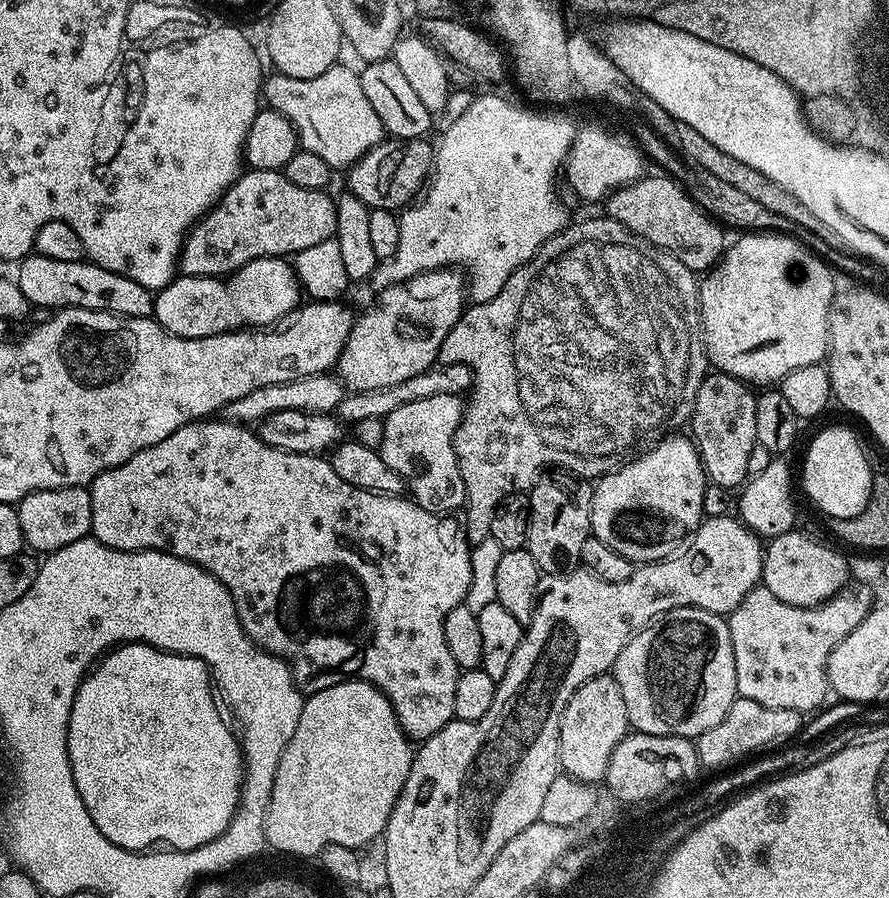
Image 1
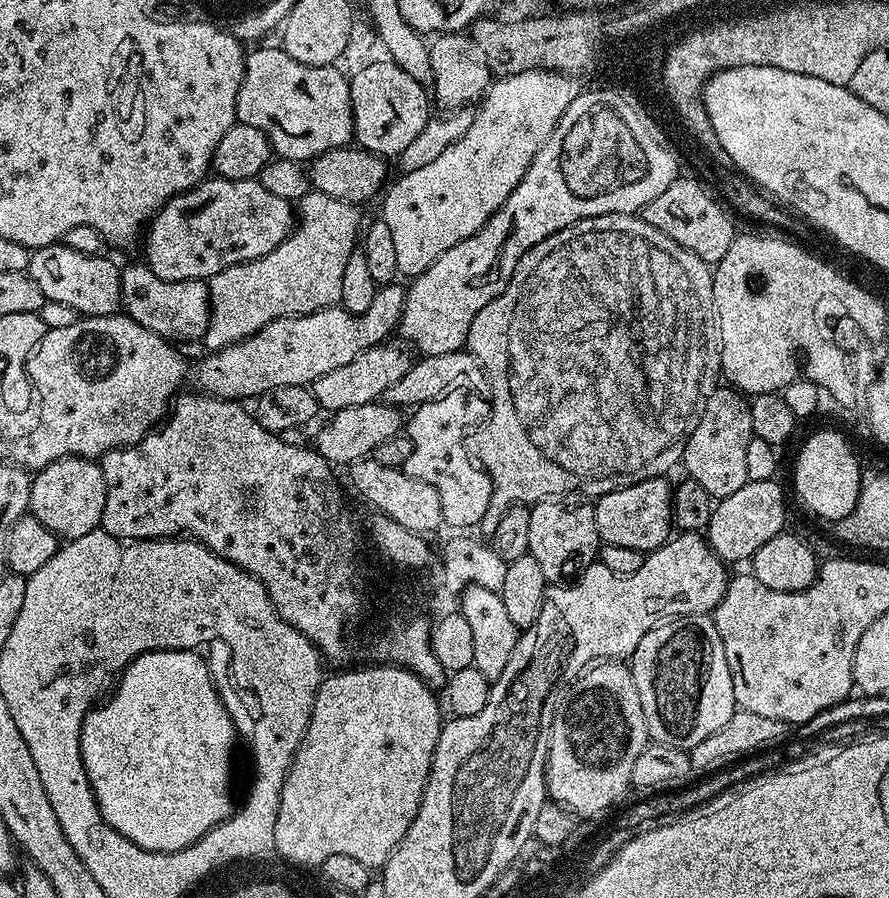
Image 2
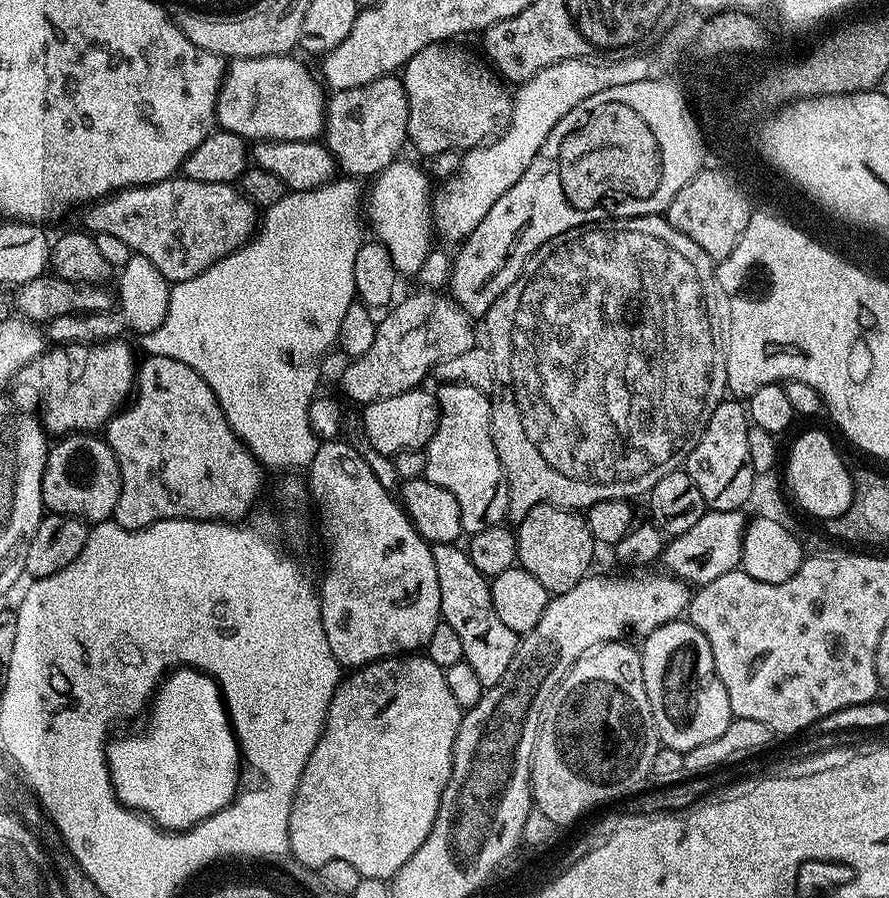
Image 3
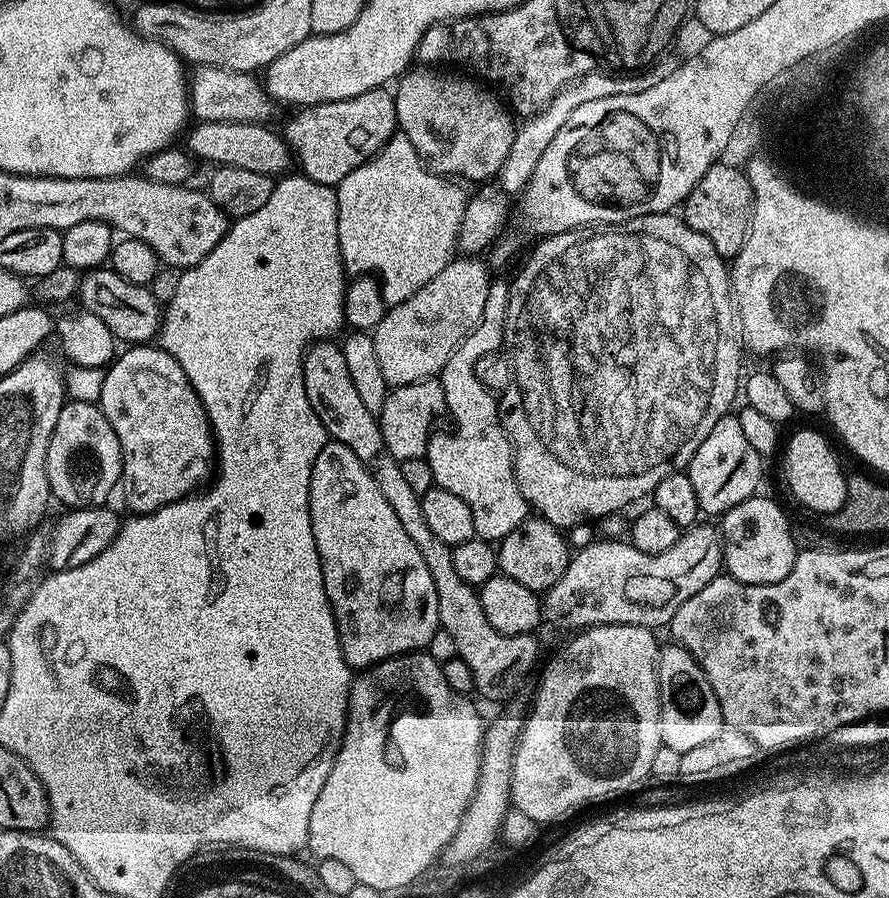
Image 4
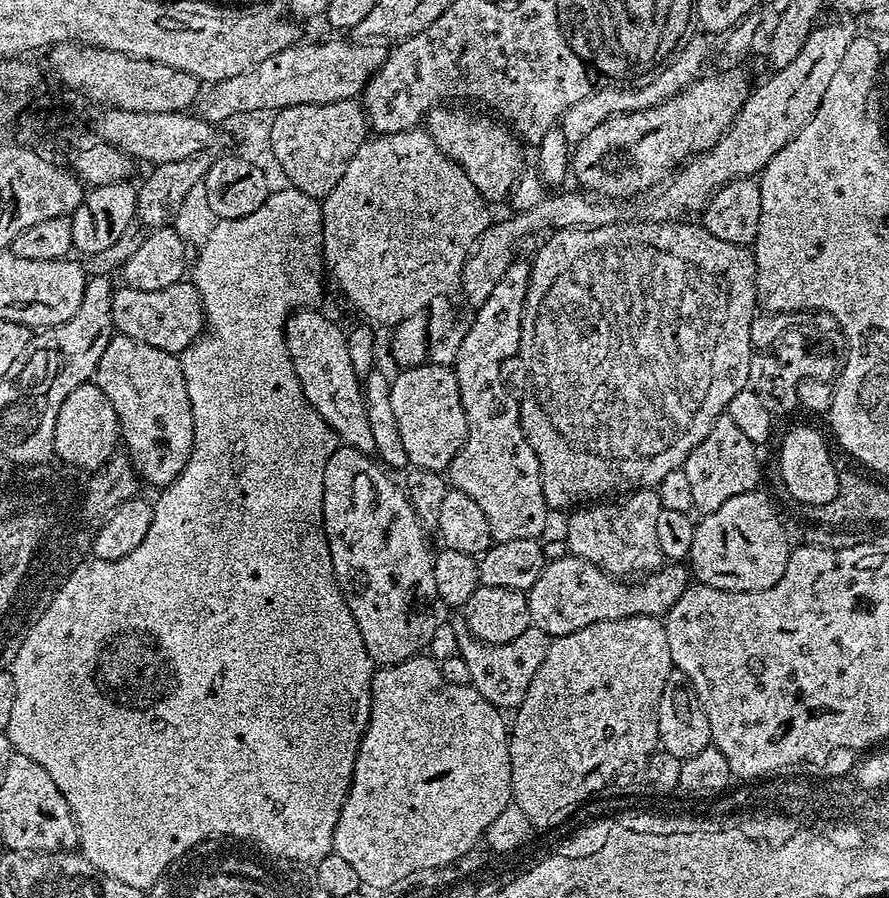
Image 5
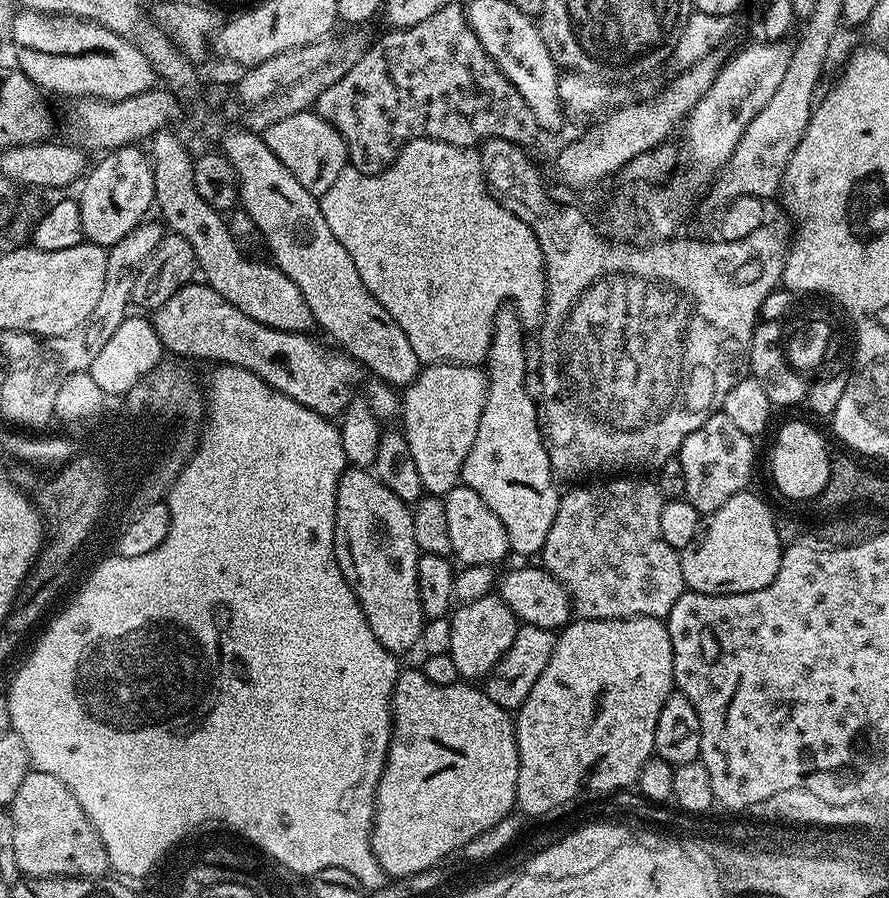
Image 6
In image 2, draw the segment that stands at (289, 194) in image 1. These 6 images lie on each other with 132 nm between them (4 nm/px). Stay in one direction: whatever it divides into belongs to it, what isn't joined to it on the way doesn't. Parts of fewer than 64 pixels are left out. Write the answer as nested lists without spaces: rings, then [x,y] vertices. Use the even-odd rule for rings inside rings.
[[[205,178],[185,192],[167,200],[152,217],[146,228],[148,241],[144,244],[144,252],[148,269],[158,278],[166,282],[182,282],[183,280],[209,281],[214,274],[226,270],[235,264],[245,264],[251,260],[262,258],[270,254],[291,234],[298,216],[294,211],[293,201],[277,198],[266,186],[254,180],[222,180],[219,178]]]

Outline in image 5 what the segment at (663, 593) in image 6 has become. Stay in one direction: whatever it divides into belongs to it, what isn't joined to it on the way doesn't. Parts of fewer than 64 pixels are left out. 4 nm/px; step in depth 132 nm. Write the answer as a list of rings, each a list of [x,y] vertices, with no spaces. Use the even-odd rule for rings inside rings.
[[[637,488],[635,492],[609,499],[607,502],[592,502],[580,506],[571,513],[568,520],[568,548],[571,555],[582,558],[613,578],[639,578],[656,571],[665,563],[662,550],[658,550],[658,534],[654,525],[660,513],[660,493],[651,488]]]

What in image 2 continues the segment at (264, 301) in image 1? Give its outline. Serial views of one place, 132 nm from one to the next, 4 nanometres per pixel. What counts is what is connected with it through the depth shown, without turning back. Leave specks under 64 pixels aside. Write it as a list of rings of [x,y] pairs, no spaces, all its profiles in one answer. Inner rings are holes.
[[[147,263],[123,265],[120,273],[120,285],[122,286],[122,308],[126,315],[134,322],[146,326],[156,336],[163,336],[169,342],[180,342],[176,340],[199,341],[206,334],[208,329],[208,318],[210,305],[208,302],[208,286],[202,280],[183,280],[182,282],[166,282],[154,275],[147,266]]]

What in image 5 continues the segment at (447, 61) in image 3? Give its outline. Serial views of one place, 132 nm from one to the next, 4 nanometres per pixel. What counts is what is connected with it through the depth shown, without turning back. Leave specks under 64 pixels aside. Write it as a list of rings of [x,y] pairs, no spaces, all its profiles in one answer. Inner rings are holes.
[[[433,106],[426,117],[426,131],[434,146],[438,146],[438,150],[442,150],[446,158],[462,166],[466,178],[474,182],[474,190],[495,201],[494,199],[500,200],[503,196],[505,199],[516,184],[517,176],[525,171],[525,149],[511,128],[499,119],[488,116],[467,112],[464,106]]]

